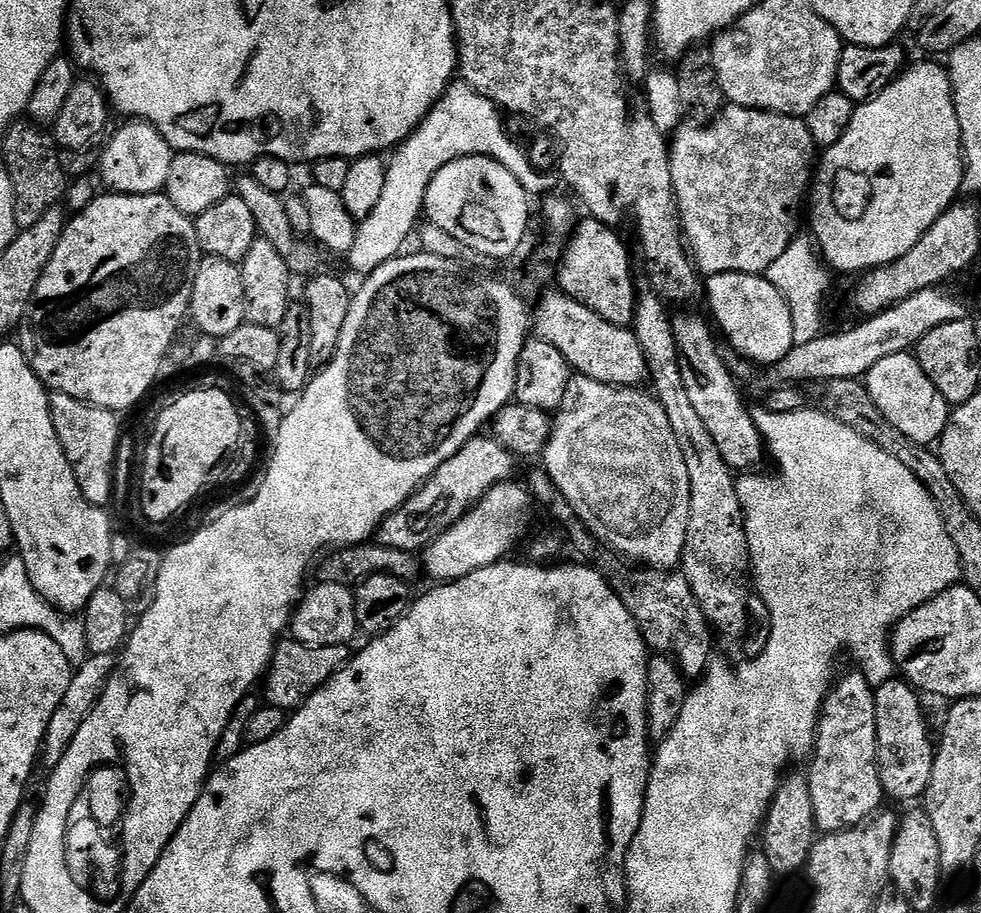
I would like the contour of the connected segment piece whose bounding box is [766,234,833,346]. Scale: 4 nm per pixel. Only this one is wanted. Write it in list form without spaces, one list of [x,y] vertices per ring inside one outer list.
[[[797,234],[784,253],[776,261],[770,262],[766,279],[790,306],[790,318],[794,326],[793,344],[806,346],[806,342],[814,342],[814,338],[825,335],[824,307],[828,304],[828,291],[832,288],[831,275],[833,273],[824,263],[815,239],[808,234]]]

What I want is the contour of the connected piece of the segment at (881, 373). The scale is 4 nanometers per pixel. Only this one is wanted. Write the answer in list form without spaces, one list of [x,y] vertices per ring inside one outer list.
[[[899,352],[882,358],[868,371],[866,383],[870,398],[874,398],[874,406],[878,406],[878,410],[882,410],[887,420],[902,430],[906,438],[929,446],[939,441],[948,425],[950,405],[942,394],[938,394],[934,382],[926,378],[926,370],[922,370],[912,352]]]

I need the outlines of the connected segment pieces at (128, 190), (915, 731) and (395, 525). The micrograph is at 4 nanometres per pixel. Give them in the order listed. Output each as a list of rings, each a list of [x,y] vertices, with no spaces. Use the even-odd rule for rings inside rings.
[[[124,122],[124,125],[111,133],[112,141],[104,148],[104,157],[100,160],[98,171],[103,180],[103,187],[109,193],[122,194],[150,194],[163,193],[168,186],[170,178],[170,162],[174,150],[158,134],[152,124],[143,122]]]
[[[893,678],[879,685],[876,694],[876,765],[885,797],[891,800],[916,800],[923,797],[926,786],[930,786],[930,770],[934,770],[934,740],[928,737],[928,724],[924,721],[924,712],[920,709],[921,697],[903,678]]]
[[[481,434],[466,442],[454,458],[442,462],[438,470],[398,510],[381,522],[378,543],[413,554],[432,544],[454,526],[494,486],[507,484],[516,472],[517,457],[495,438]]]

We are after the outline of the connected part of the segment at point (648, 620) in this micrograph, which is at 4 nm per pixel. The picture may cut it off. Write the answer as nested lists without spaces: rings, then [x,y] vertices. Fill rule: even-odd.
[[[645,567],[643,571],[637,574],[636,584],[619,585],[618,591],[622,602],[630,610],[630,614],[636,620],[636,625],[640,628],[644,640],[653,653],[671,656],[685,677],[699,678],[703,676],[714,656],[712,653],[714,633],[702,606],[698,606],[698,598],[694,596],[690,582],[680,570]]]

